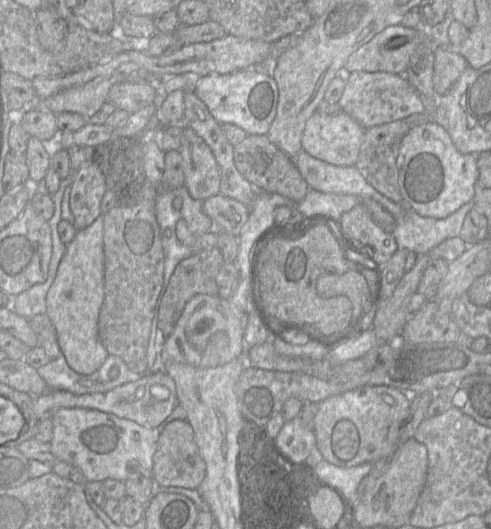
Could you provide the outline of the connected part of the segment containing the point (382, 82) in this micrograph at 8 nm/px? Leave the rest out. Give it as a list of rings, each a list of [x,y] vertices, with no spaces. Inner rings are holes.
[[[352,72],[338,103],[342,112],[355,119],[364,129],[425,112],[423,97],[416,88],[404,75],[390,72]]]

